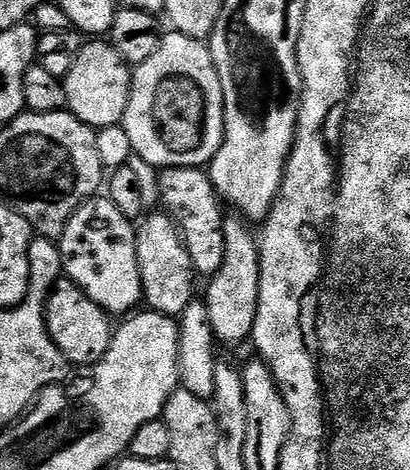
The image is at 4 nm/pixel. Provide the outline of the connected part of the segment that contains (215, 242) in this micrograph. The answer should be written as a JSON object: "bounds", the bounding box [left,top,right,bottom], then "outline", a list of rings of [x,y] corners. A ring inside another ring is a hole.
{"bounds":[158,167,227,277],"outline":[[[167,167],[161,172],[158,179],[158,187],[162,190],[162,203],[167,212],[172,216],[178,225],[179,231],[182,232],[182,243],[188,249],[192,257],[192,265],[199,276],[212,277],[224,265],[225,253],[225,235],[224,221],[227,216],[222,212],[224,208],[223,200],[215,189],[214,183],[210,180],[209,170],[200,167]]]}

